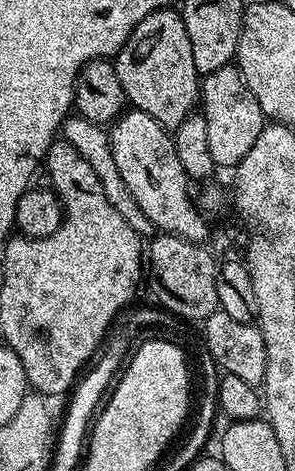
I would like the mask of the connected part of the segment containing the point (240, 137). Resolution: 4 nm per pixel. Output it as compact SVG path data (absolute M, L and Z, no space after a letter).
M238 65L222 66L217 72L209 72L201 82L201 113L209 135L209 156L213 156L216 167L234 168L253 148L257 136L261 136L265 119L257 96L249 92Z

